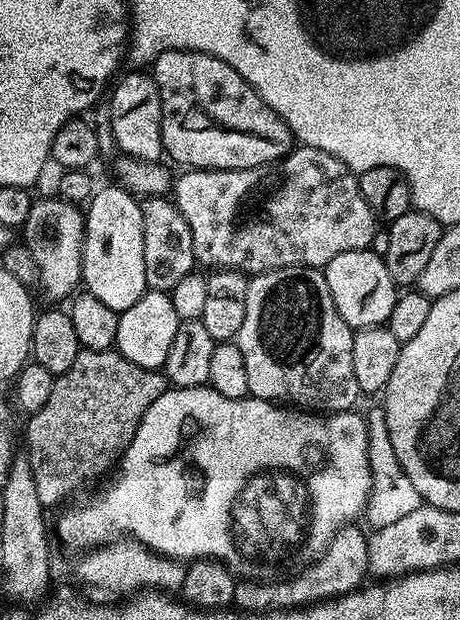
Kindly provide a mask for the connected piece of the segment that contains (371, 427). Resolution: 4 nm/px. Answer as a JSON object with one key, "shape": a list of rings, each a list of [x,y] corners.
{"shape":[[[381,405],[374,406],[370,411],[365,411],[366,431],[368,432],[368,468],[370,469],[370,491],[364,511],[365,525],[379,530],[384,524],[392,524],[404,516],[416,512],[416,508],[424,505],[420,492],[408,480],[408,472],[400,468],[400,459],[392,448],[392,436],[388,436],[386,412]]]}

